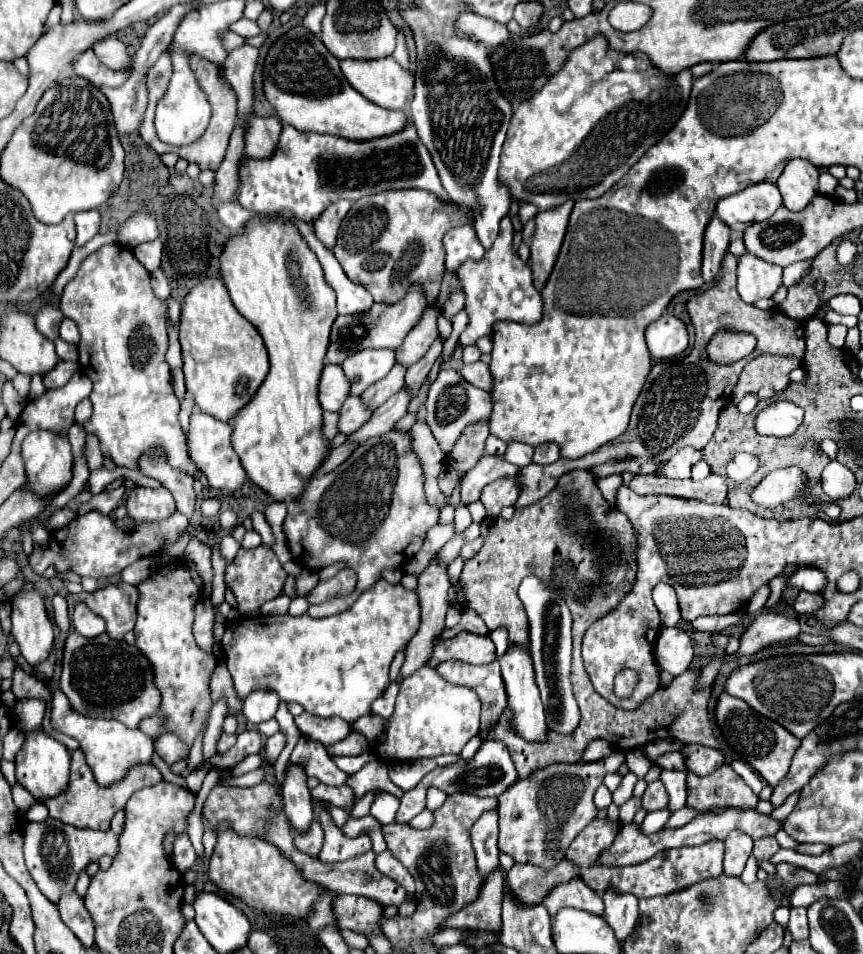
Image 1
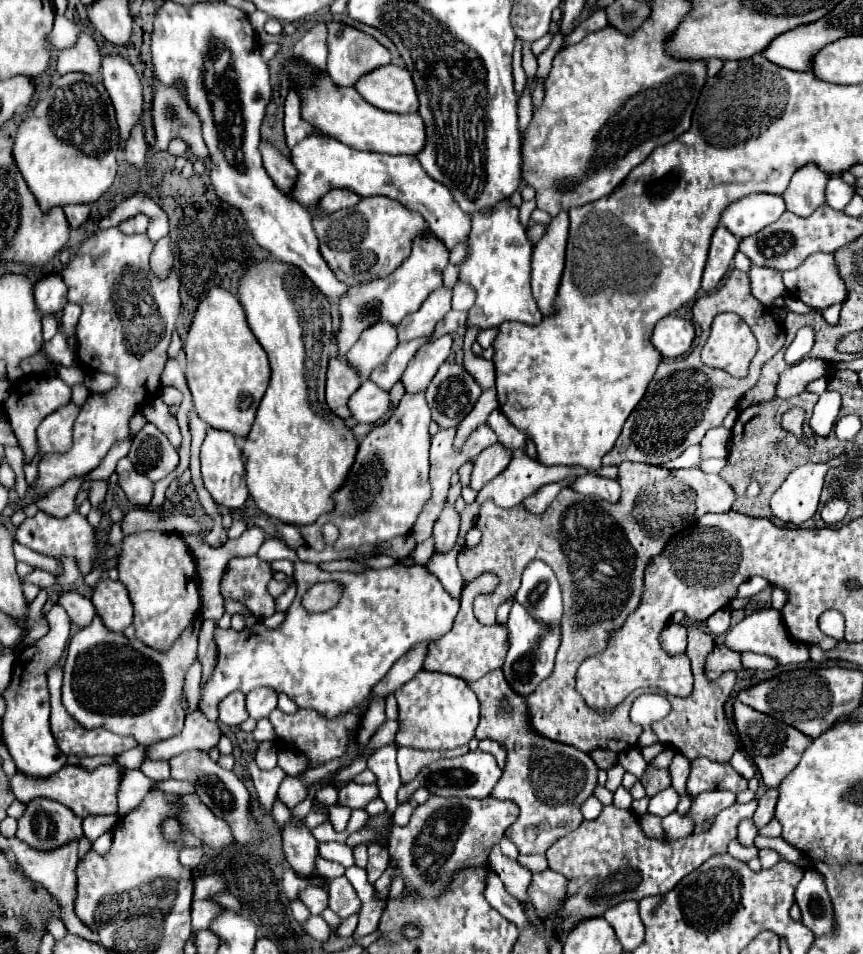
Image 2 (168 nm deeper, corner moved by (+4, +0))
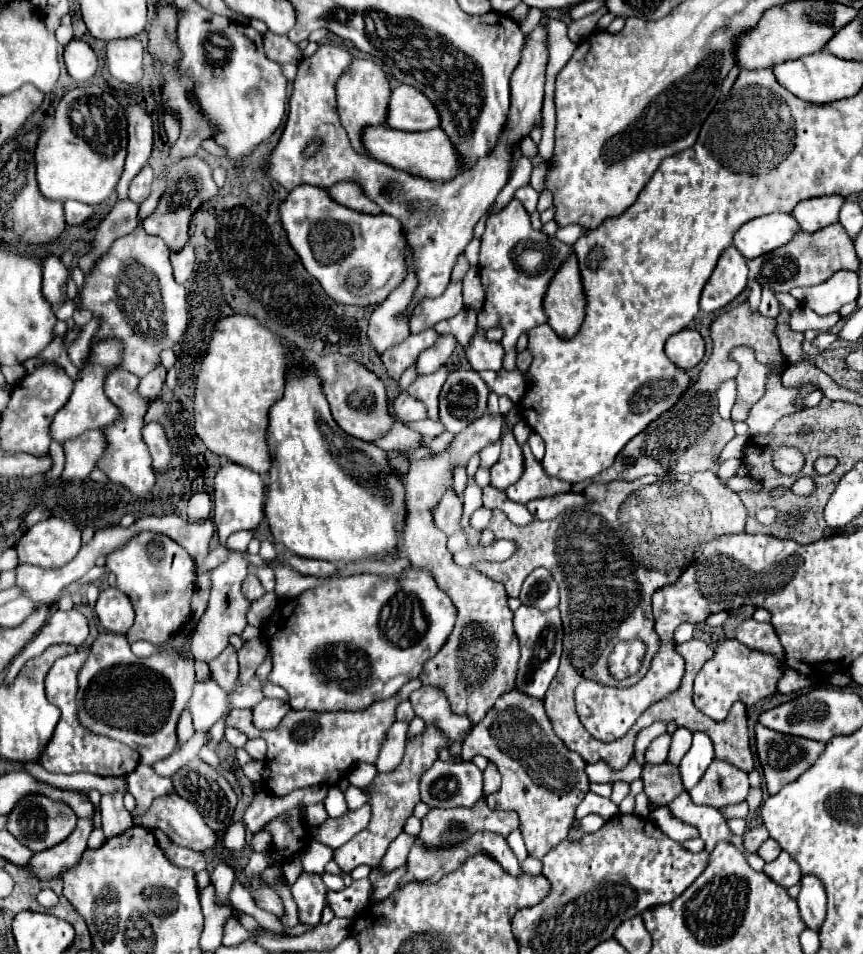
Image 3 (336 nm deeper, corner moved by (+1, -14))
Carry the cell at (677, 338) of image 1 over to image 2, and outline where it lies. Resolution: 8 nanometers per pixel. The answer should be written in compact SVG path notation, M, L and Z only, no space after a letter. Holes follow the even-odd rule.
M666 316L656 324L652 334L652 344L662 356L678 358L690 350L694 336L696 328L690 320L678 316Z

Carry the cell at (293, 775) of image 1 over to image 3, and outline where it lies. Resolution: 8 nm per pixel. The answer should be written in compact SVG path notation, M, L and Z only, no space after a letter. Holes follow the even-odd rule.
M303 872L291 886L291 892L299 906L301 924L319 924L327 896L327 886L323 884L323 876Z

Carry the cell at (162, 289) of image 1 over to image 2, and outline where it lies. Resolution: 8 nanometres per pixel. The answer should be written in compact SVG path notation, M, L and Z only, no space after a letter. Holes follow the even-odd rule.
M164 236L156 242L154 254L152 254L152 268L158 270L168 270L174 262L174 254L170 250L170 236Z

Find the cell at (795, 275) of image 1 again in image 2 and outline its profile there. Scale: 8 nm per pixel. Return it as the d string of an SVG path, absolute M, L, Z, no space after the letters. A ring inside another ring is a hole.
M814 254L800 268L782 272L782 278L794 298L816 310L826 310L846 298L834 254Z

